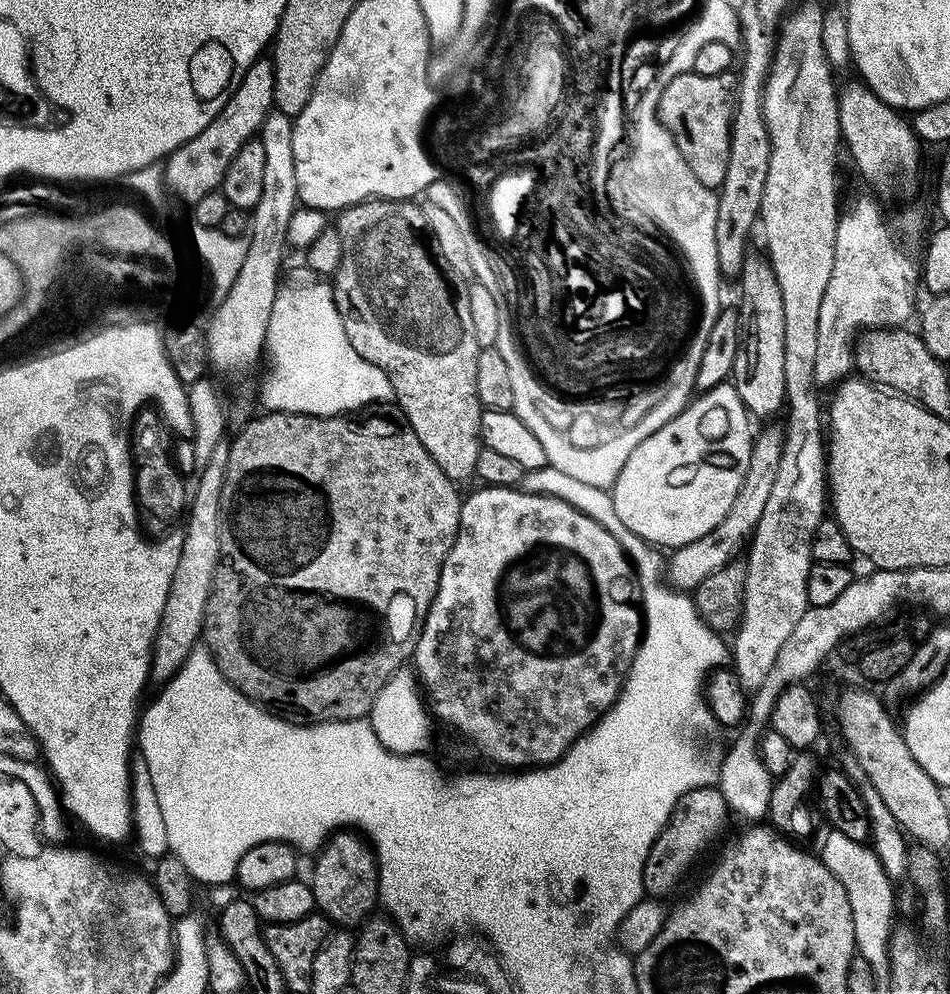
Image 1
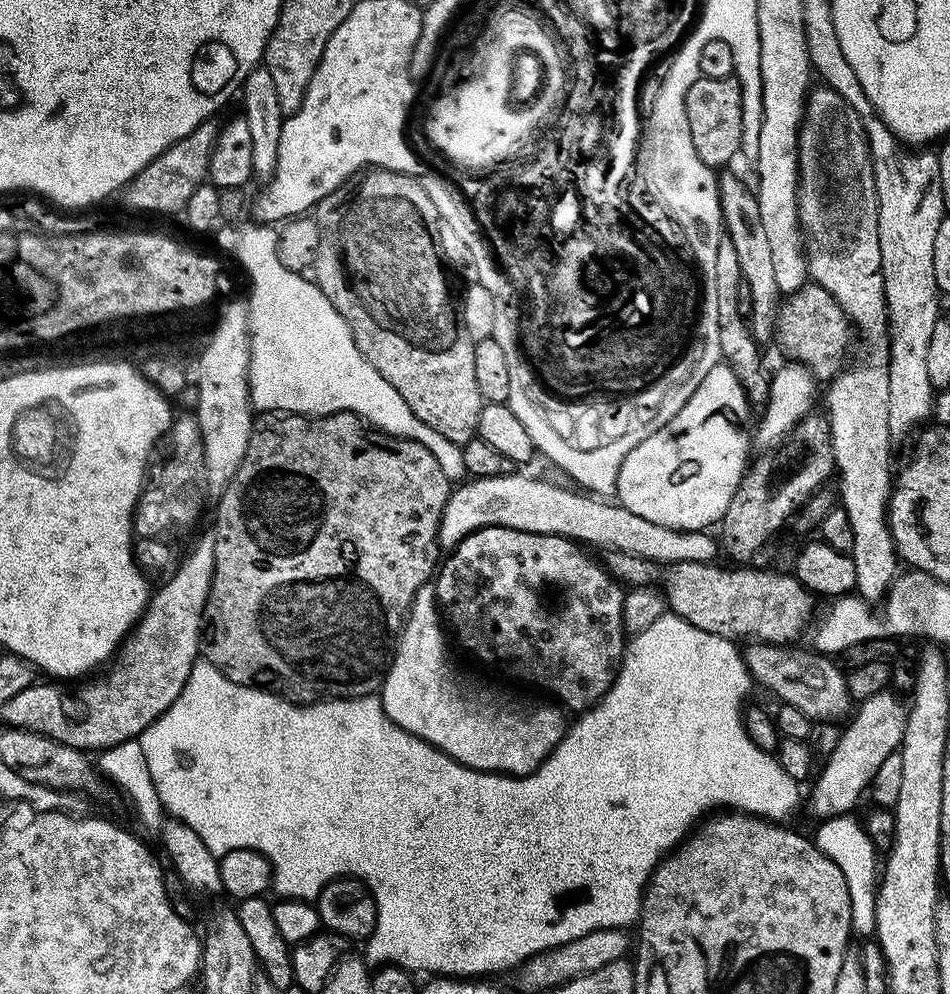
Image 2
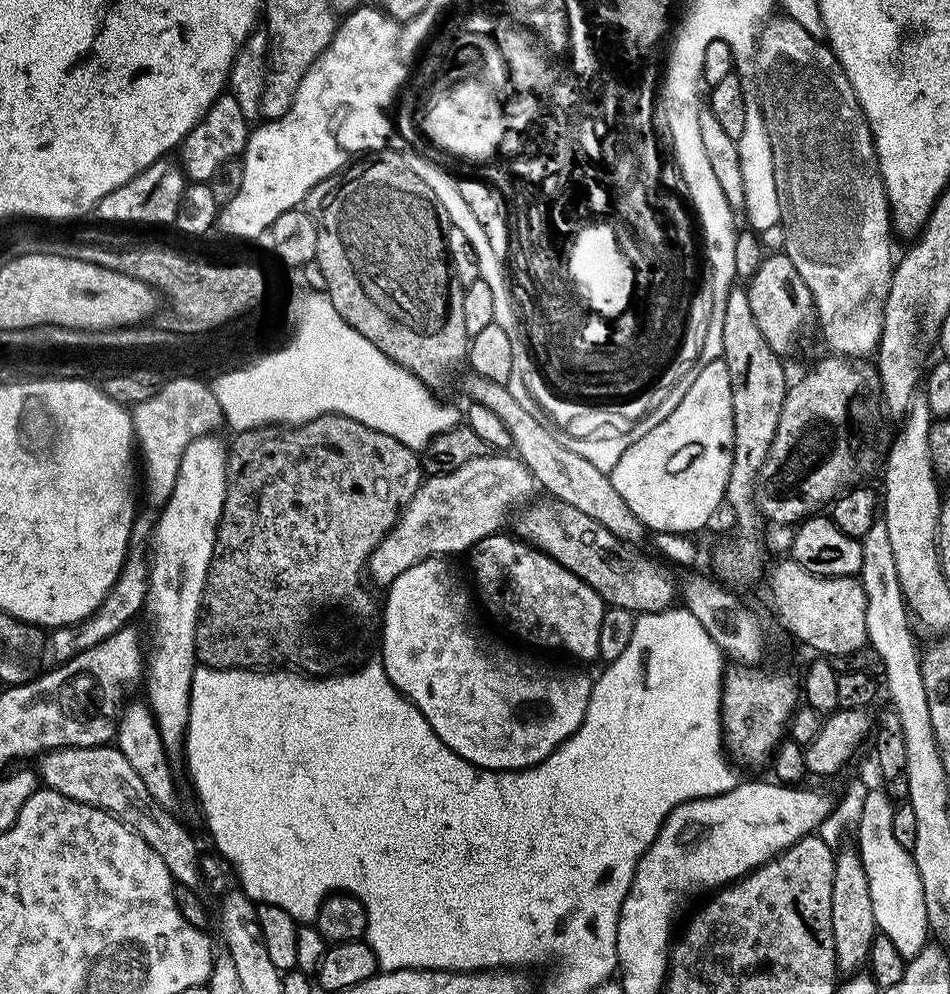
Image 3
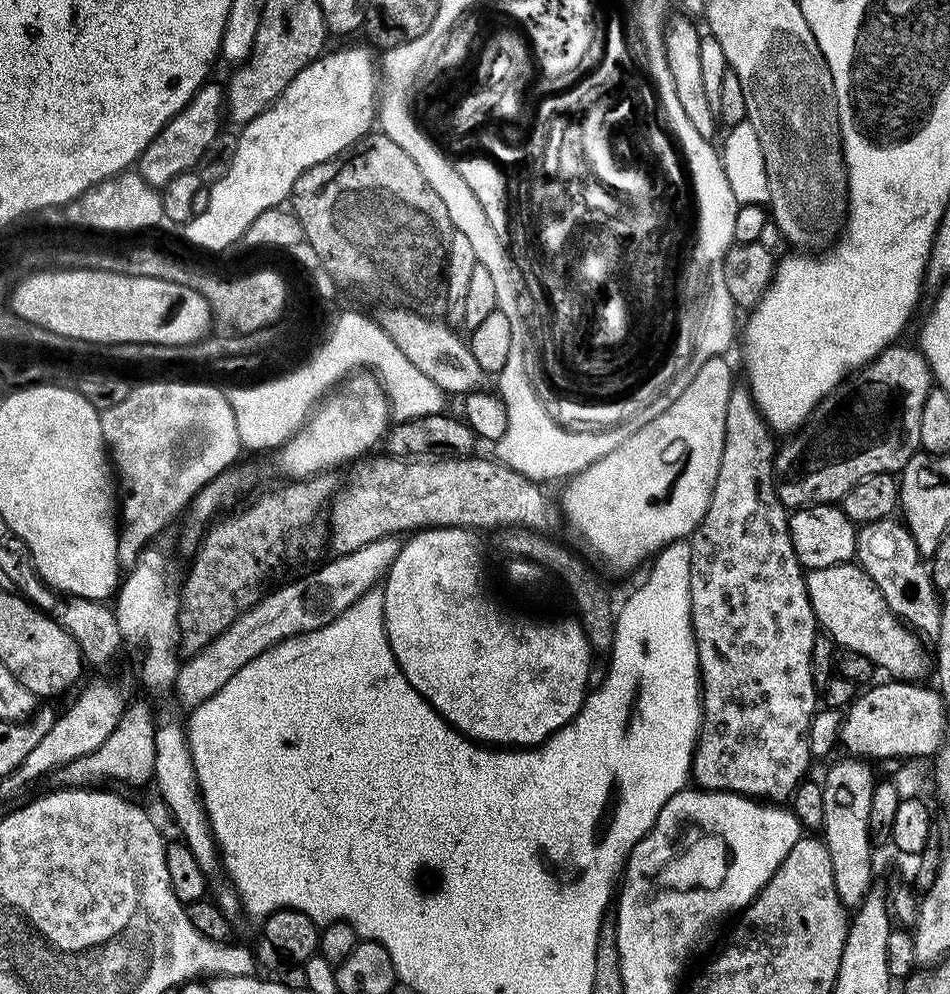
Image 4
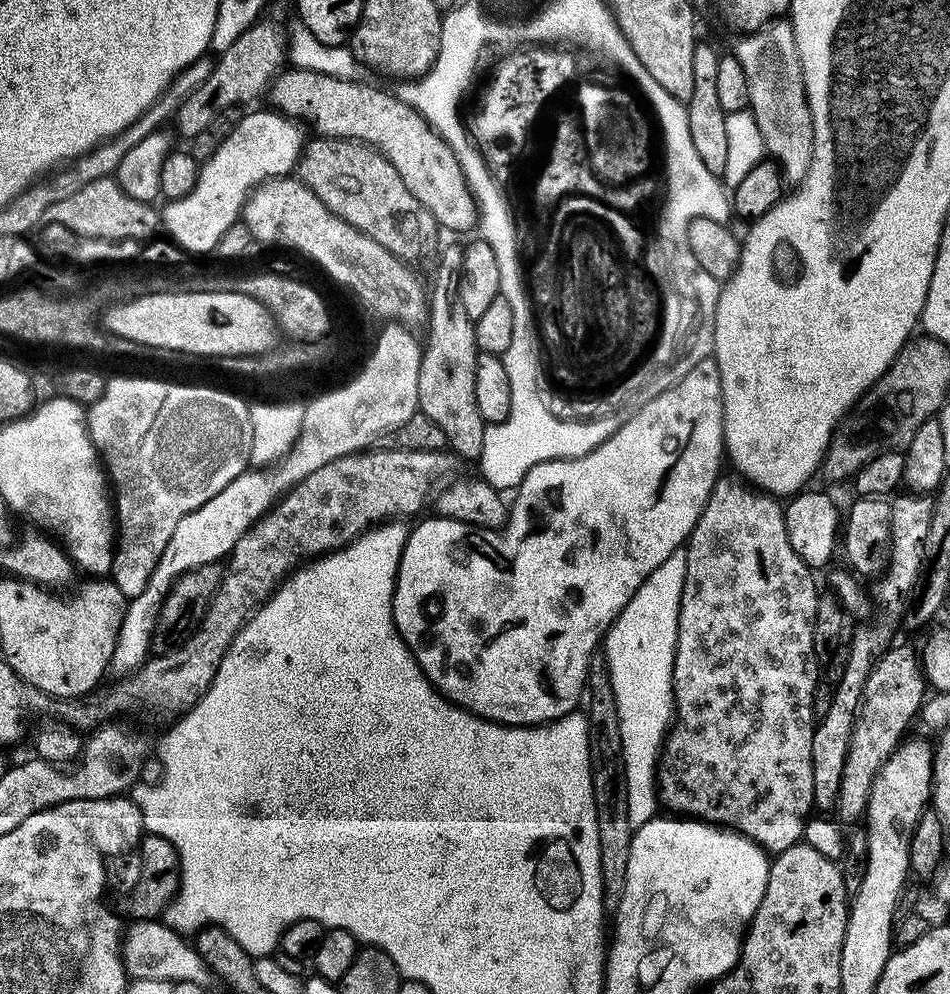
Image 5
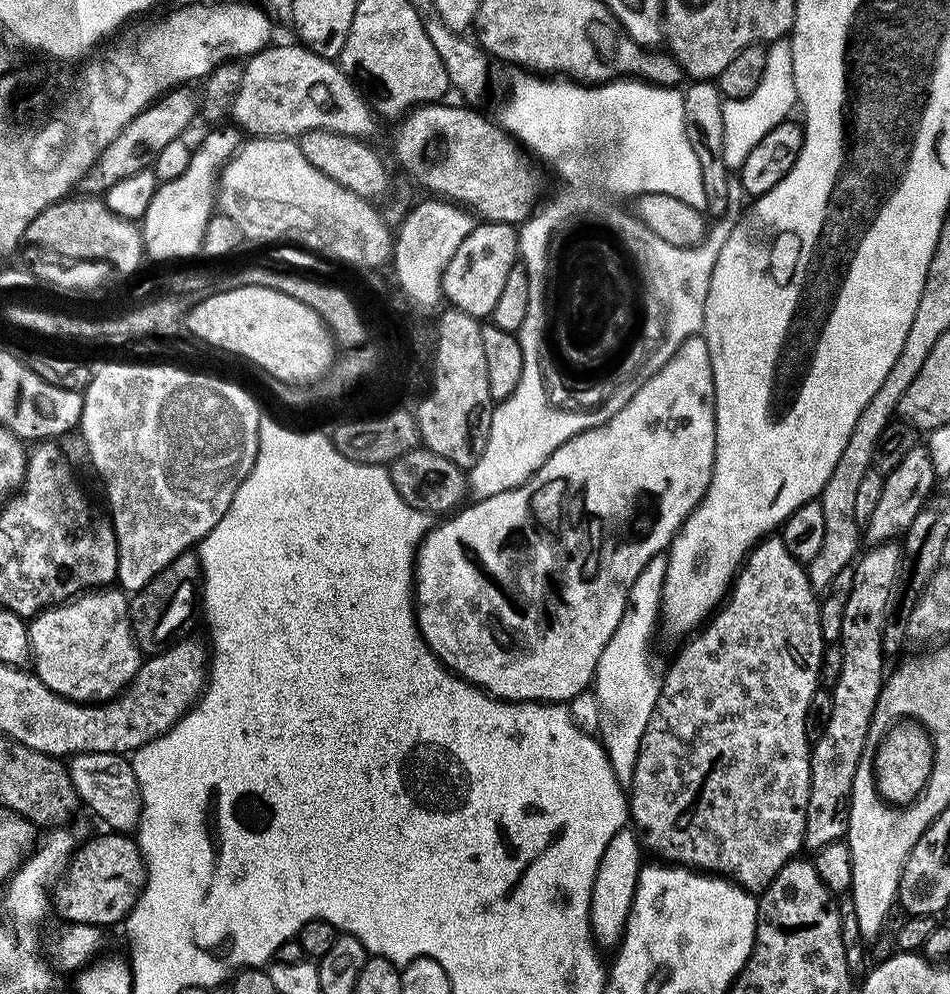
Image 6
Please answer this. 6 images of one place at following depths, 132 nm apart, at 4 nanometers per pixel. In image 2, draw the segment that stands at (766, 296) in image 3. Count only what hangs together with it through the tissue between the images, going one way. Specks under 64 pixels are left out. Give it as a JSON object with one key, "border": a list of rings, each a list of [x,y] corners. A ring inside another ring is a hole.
{"border":[[[806,282],[797,292],[791,293],[776,314],[775,343],[780,343],[789,361],[807,366],[820,382],[831,381],[840,375],[852,336],[854,340],[853,325],[842,306],[838,306],[833,296],[815,282]]]}

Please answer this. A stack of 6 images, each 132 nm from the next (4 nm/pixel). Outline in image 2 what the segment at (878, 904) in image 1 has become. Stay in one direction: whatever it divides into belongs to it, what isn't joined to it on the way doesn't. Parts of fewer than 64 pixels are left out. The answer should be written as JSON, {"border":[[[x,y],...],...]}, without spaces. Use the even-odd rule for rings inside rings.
{"border":[[[852,814],[831,816],[819,825],[820,829],[814,833],[814,839],[816,845],[822,850],[822,854],[826,854],[826,858],[830,858],[830,862],[834,862],[834,866],[838,866],[838,870],[842,870],[842,878],[846,878],[846,890],[850,890],[853,933],[871,933],[876,927],[876,897],[878,895],[878,864],[876,868],[876,859],[878,859],[878,853],[876,847],[870,842],[863,823],[859,819],[856,821],[854,817],[855,815]]]}

